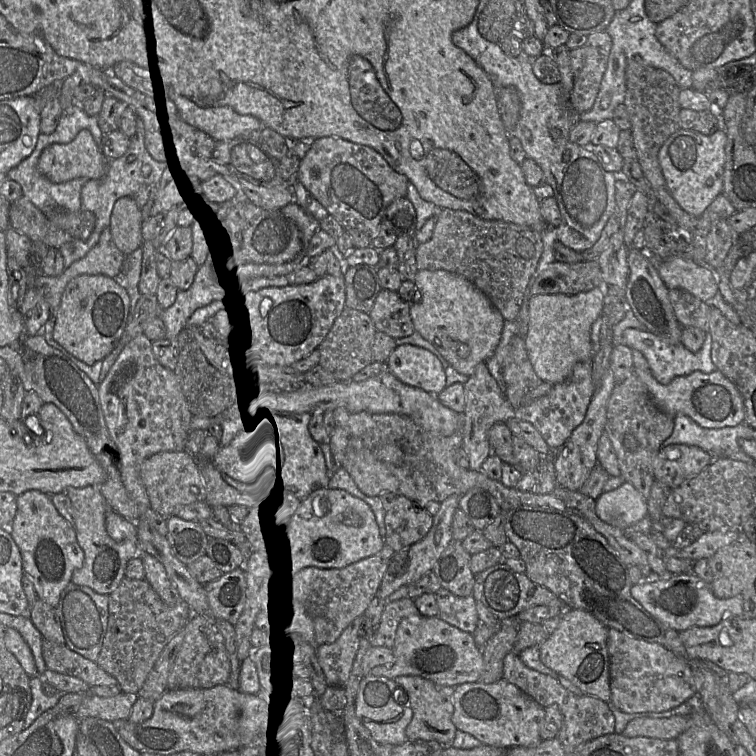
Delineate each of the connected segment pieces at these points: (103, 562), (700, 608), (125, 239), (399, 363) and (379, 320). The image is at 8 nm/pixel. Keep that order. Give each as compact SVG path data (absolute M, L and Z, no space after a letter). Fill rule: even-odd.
M68 487L65 493L71 500L74 511L73 527L76 539L84 552L83 565L73 572L71 581L75 585L87 586L99 594L109 595L125 576L127 562L140 553L138 538L137 541L128 539L115 541L108 535L105 528L105 517L111 507L98 487Z
M693 572L674 575L668 580L644 580L632 586L631 594L646 610L678 632L693 627L714 626L727 617L743 615L742 596L718 598L714 595L711 586Z
M122 197L115 202L109 230L115 246L125 256L141 247L142 212L131 197Z
M397 345L386 364L399 381L434 396L447 387L442 364L432 352L422 347Z
M381 289L369 313L375 328L393 339L412 335L416 330L410 315L411 305L398 292Z

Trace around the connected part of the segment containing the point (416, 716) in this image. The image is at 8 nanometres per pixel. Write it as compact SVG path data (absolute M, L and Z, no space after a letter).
M398 676L394 678L404 694L404 705L412 710L412 719L406 728L408 741L437 741L445 746L452 746L457 728L452 722L454 711L453 693L456 687L441 686L420 676Z

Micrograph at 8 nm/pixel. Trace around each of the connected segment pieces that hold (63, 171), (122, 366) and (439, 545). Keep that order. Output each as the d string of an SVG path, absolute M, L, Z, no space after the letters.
M82 129L71 142L54 143L46 147L39 157L38 170L53 183L64 183L74 179L97 180L105 175L108 161L91 133Z
M144 333L138 334L124 346L98 384L105 423L119 453L122 483L141 513L150 508L140 476L142 462L159 452L184 451L192 419L175 372L157 361L151 346Z
M452 495L441 503L438 513L433 516L433 524L426 536L416 544L396 552L377 590L376 597L387 599L401 586L408 585L433 571L437 561L453 541L452 521L454 513L459 509L460 496Z

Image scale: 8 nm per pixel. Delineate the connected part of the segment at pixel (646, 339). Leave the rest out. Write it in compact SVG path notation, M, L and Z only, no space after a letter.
M628 328L624 331L622 344L640 351L646 358L654 377L663 385L669 384L676 377L687 376L695 371L712 373L718 370L712 360L712 337L710 332L706 333L705 341L697 352L691 352L682 343L670 344L647 330L637 328Z

